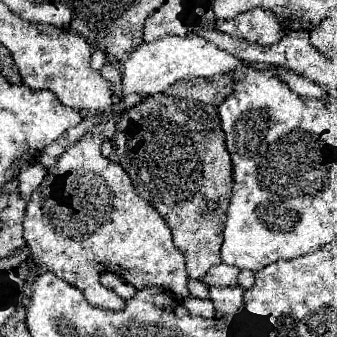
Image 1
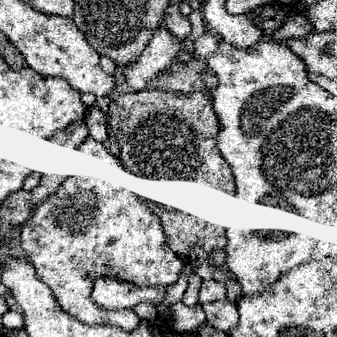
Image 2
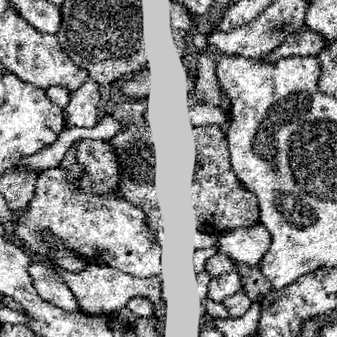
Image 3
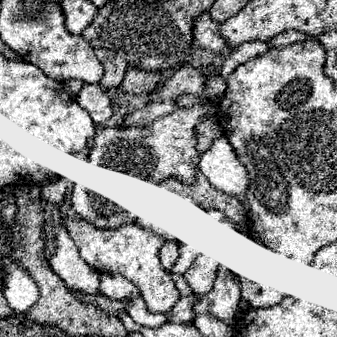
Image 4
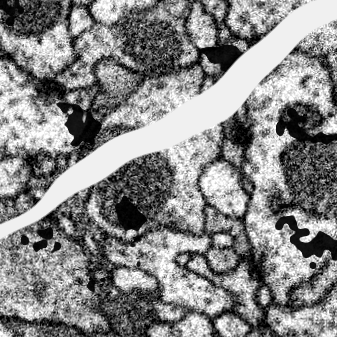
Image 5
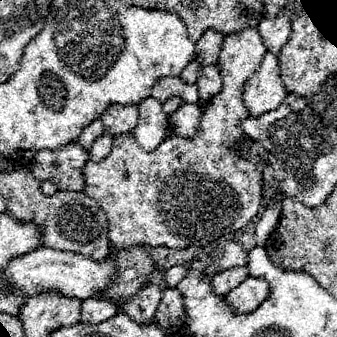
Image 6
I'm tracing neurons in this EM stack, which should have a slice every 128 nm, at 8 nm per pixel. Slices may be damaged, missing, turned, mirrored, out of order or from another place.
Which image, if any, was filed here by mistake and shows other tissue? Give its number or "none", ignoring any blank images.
none

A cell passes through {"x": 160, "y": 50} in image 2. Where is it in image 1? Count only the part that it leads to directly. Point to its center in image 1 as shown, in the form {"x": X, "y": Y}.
{"x": 153, "y": 67}

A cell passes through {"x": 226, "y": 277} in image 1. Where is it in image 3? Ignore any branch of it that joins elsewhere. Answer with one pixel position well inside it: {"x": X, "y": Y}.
{"x": 228, "y": 284}

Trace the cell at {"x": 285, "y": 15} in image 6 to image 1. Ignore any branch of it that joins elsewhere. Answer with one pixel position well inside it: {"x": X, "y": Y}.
{"x": 227, "y": 300}

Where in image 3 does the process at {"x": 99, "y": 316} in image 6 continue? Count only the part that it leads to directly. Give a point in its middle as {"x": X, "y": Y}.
{"x": 45, "y": 18}

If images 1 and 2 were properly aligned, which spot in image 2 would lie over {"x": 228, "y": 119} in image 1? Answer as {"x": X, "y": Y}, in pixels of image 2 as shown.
{"x": 231, "y": 104}

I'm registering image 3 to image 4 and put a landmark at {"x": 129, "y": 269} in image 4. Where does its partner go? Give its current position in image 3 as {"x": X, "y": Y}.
{"x": 124, "y": 255}

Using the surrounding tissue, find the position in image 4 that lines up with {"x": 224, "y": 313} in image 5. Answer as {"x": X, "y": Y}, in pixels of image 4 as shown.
{"x": 211, "y": 322}

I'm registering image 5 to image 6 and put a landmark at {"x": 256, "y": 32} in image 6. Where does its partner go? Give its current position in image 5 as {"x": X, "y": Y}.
{"x": 244, "y": 323}

